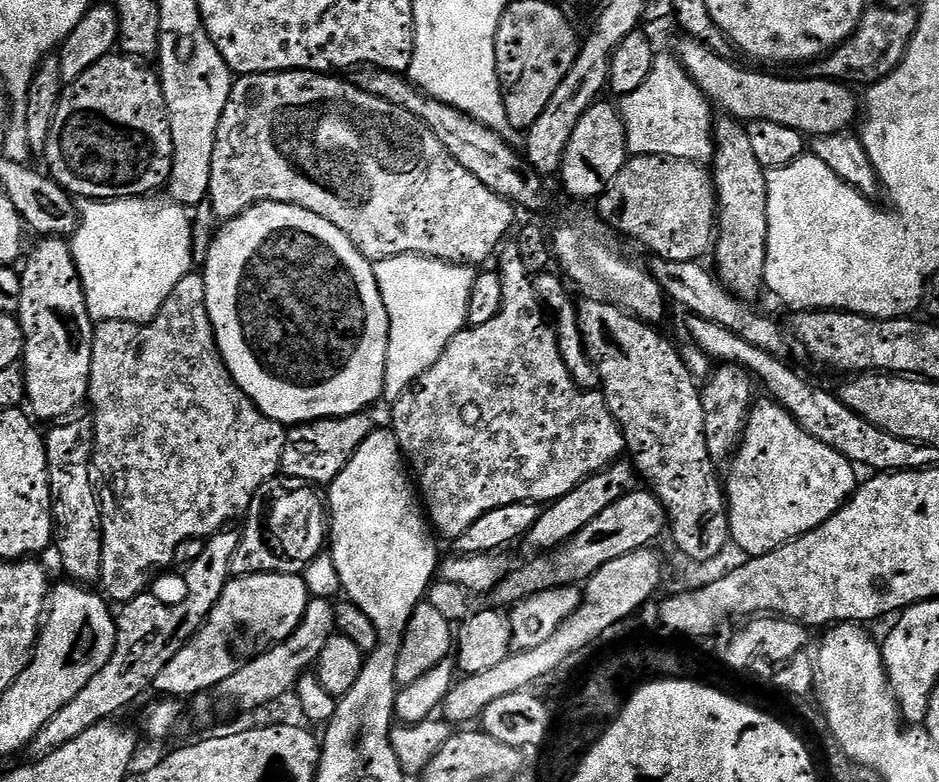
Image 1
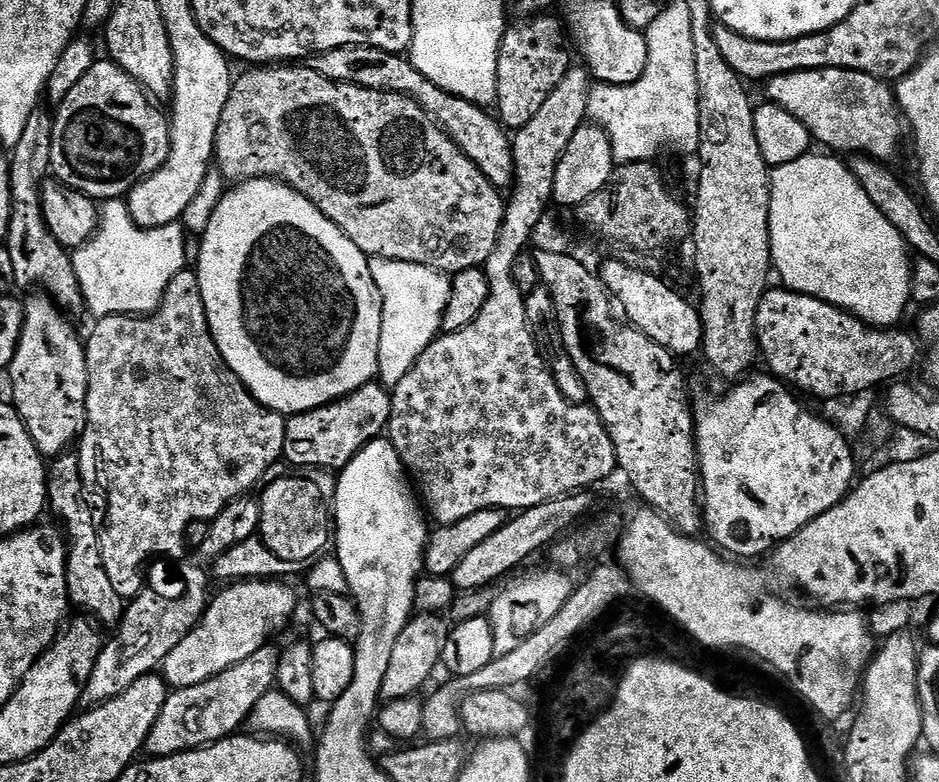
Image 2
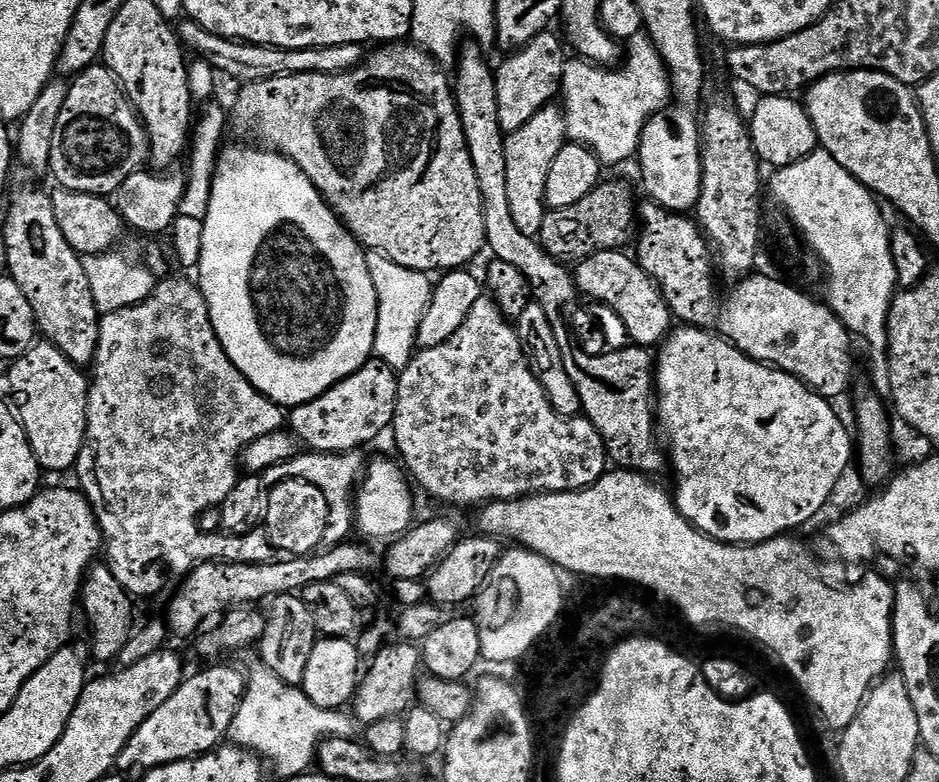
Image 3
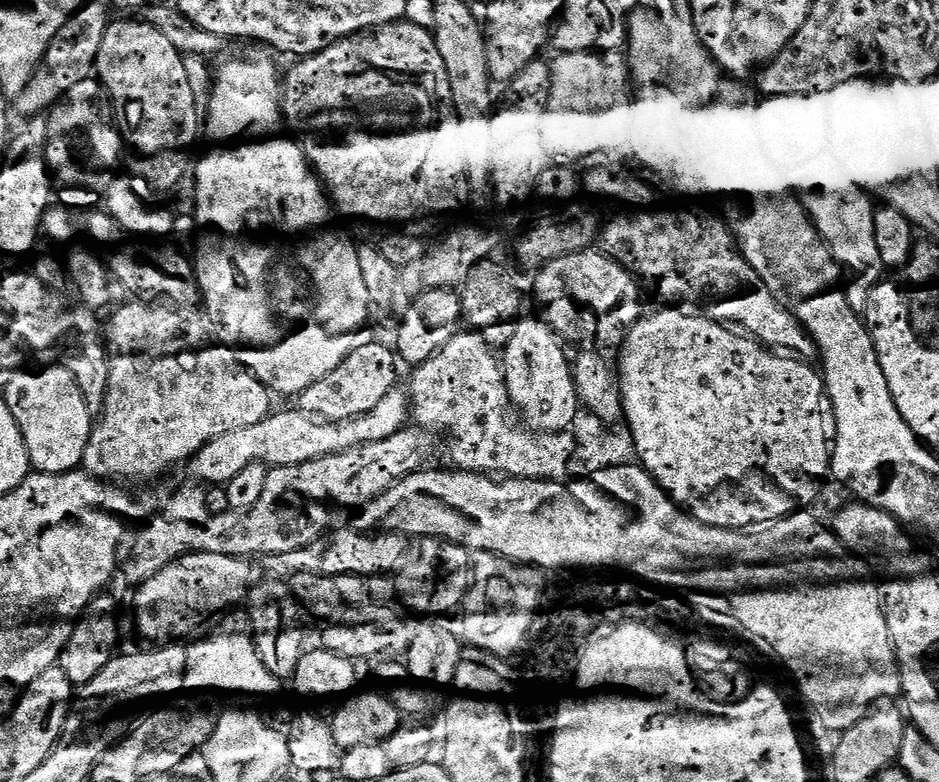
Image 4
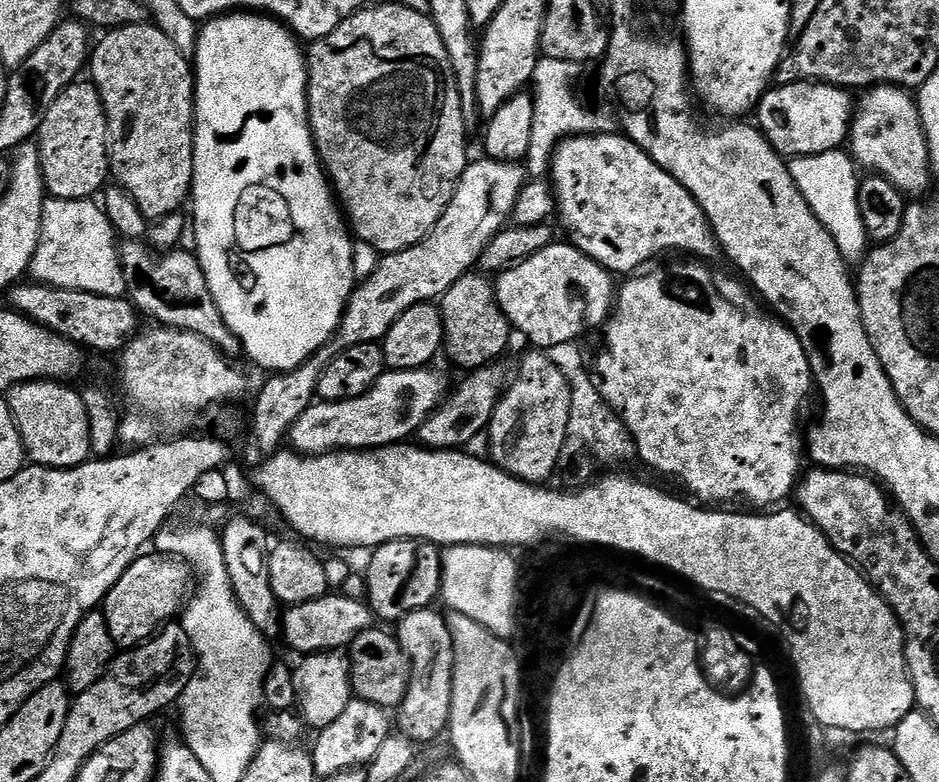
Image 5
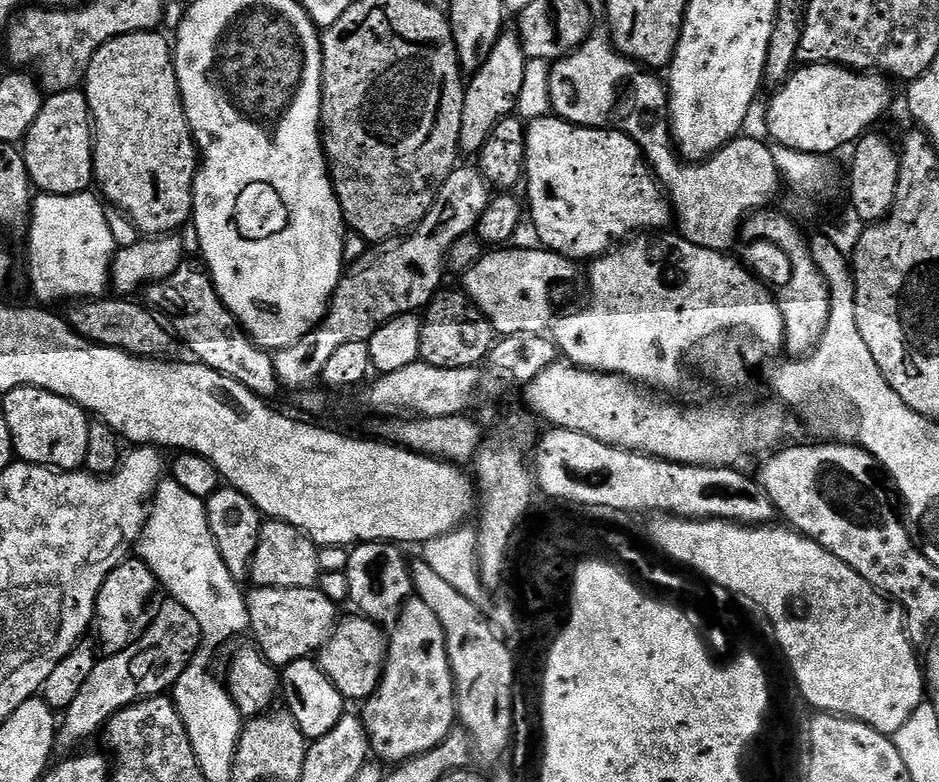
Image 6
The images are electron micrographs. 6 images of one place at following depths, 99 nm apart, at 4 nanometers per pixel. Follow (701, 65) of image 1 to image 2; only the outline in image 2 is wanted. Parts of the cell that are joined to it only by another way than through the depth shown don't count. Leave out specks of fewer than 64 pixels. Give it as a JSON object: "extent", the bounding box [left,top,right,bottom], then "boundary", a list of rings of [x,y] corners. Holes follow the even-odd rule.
{"extent":[766,68,906,162],"boundary":[[[848,68],[806,69],[767,81],[766,88],[771,103],[794,114],[817,145],[825,144],[836,152],[863,154],[888,162],[906,133],[895,91],[870,74]]]}

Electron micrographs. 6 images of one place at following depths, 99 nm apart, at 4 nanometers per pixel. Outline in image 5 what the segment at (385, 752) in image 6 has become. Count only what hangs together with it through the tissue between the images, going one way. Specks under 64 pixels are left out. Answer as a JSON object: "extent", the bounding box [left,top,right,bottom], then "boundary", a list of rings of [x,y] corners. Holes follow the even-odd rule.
{"extent":[398,607,454,742],"boundary":[[[435,607],[419,608],[403,617],[402,643],[408,653],[408,693],[399,709],[398,728],[413,742],[443,737],[448,727],[452,705],[452,671],[454,670],[454,642],[448,629],[445,613],[435,612]]]}

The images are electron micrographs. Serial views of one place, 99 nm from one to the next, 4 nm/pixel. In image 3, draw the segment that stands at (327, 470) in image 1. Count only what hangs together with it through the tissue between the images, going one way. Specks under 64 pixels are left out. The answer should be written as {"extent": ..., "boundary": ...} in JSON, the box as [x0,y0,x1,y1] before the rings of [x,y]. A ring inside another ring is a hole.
{"extent":[286,358,399,453],"boundary":[[[375,358],[367,360],[361,368],[354,370],[354,374],[326,390],[326,394],[291,409],[286,416],[287,427],[309,453],[355,453],[360,450],[356,448],[391,429],[392,419],[396,417],[399,381],[397,369]]]}

